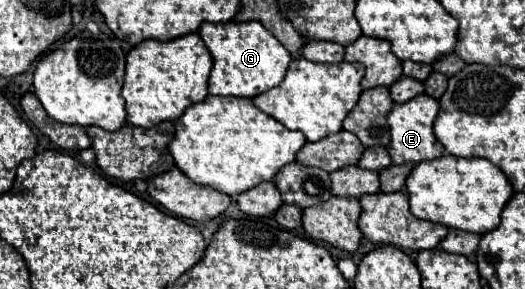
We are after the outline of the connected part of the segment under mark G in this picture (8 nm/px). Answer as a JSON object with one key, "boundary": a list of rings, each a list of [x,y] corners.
{"boundary":[[[259,21],[245,23],[203,23],[199,35],[205,41],[211,57],[213,69],[209,77],[209,93],[213,95],[235,95],[235,97],[255,97],[271,87],[277,87],[285,77],[291,63],[291,53],[261,27]]]}

